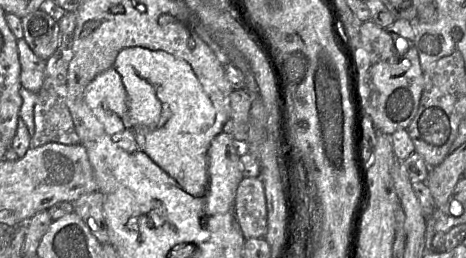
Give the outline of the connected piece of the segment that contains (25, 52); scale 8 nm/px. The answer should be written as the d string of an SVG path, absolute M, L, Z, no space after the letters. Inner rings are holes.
M24 38L17 40L20 61L20 83L23 88L38 93L44 80L46 60L38 57L29 47Z

